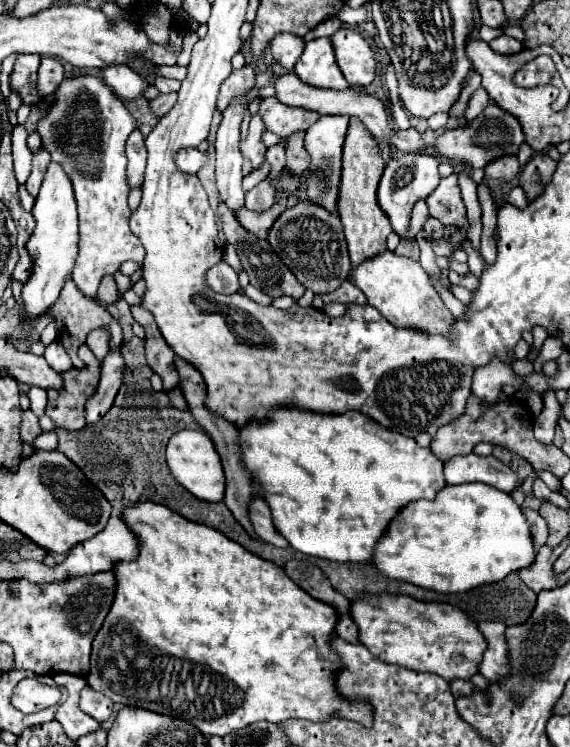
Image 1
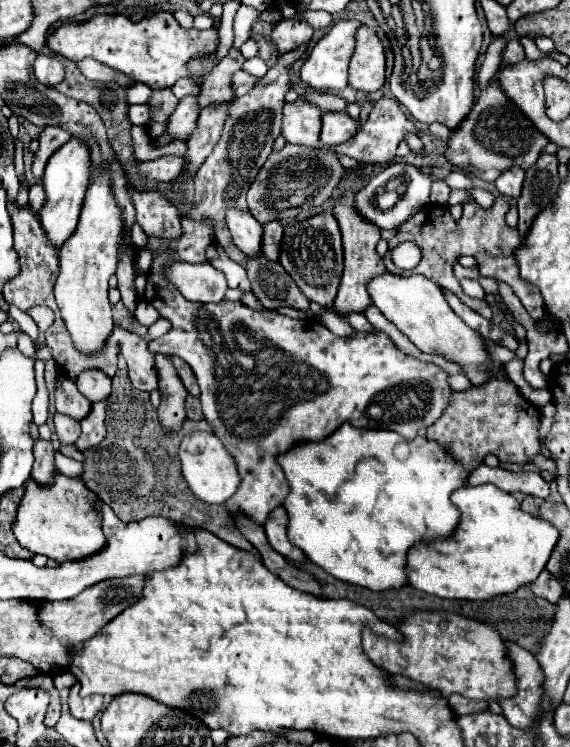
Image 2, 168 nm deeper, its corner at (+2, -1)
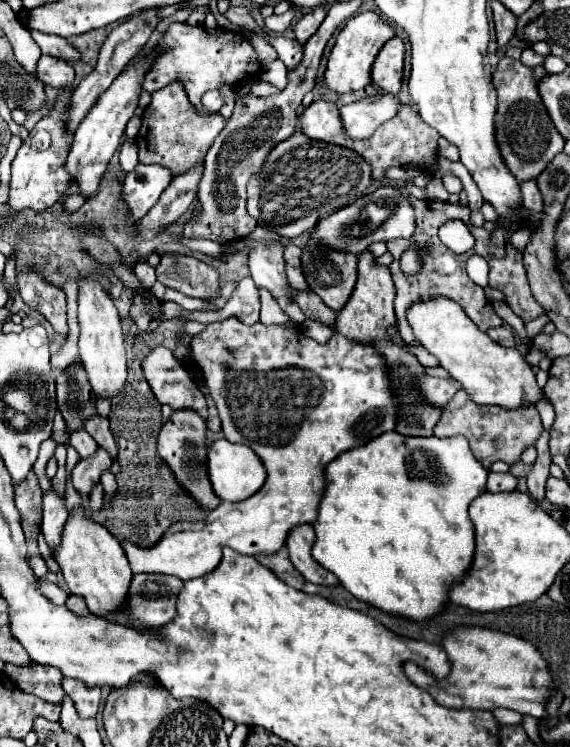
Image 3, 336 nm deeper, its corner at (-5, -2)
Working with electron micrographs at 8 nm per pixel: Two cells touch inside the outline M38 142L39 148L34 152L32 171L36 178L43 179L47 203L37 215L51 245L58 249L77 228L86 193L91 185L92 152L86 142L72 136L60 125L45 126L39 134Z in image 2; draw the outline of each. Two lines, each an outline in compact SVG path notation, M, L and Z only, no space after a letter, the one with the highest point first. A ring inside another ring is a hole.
M47 125L43 128L38 137L39 148L34 152L32 162L32 171L36 178L43 177L49 158L71 138L71 135L60 125Z
M71 135L71 138L53 153L45 165L42 185L47 196L47 203L37 215L47 238L55 249L61 247L77 228L86 193L91 185L93 171L91 155L90 146L81 138Z

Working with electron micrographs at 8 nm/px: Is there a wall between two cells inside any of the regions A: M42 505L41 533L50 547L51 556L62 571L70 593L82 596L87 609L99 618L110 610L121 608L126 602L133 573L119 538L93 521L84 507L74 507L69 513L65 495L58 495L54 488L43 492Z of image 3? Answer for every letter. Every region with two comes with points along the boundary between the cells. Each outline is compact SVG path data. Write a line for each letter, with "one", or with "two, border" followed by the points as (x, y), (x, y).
A: two, border (69, 513), (62, 527), (59, 541), (51, 550)

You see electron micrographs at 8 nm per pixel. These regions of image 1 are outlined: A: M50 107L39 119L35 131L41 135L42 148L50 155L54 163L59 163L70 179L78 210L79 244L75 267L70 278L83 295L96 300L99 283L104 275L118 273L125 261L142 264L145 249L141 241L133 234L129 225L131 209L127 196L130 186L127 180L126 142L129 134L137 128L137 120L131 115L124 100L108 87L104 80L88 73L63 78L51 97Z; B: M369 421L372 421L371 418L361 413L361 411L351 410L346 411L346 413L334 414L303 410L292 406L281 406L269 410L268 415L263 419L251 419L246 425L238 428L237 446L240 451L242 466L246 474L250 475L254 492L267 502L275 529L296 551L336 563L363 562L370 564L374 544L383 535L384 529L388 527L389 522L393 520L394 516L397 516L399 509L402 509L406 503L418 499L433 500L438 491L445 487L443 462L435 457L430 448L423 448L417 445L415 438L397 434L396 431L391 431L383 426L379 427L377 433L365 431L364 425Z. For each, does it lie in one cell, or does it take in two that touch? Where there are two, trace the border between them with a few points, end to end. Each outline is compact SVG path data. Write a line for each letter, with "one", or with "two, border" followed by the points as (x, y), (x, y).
A: one
B: one

